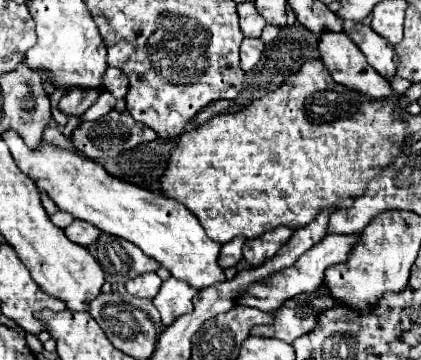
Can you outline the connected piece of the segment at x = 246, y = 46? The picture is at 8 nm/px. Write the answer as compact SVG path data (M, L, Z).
M244 39L240 47L240 67L244 71L250 71L258 63L262 49L264 49L262 39Z

